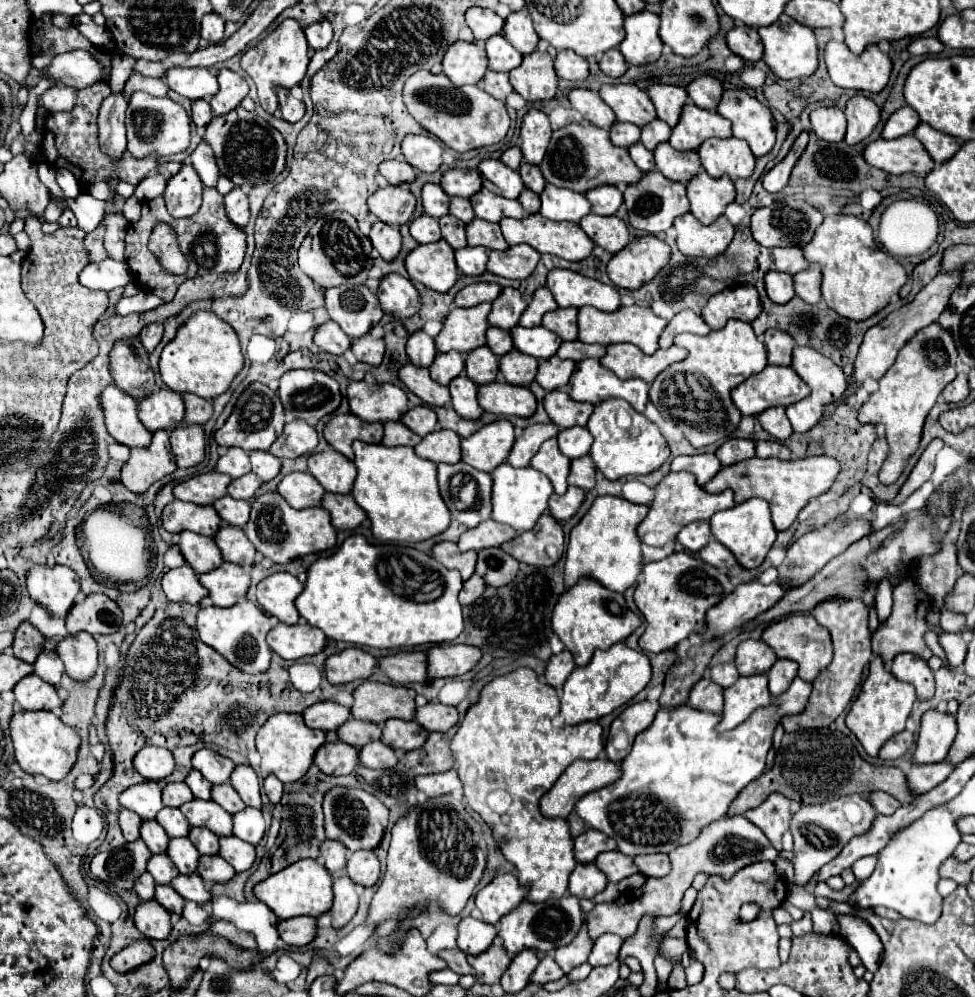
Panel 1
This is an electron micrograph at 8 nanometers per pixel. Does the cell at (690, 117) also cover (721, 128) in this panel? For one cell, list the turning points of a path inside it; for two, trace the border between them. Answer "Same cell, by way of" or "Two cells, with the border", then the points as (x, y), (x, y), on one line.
Same cell, by way of (700, 125), (720, 127)

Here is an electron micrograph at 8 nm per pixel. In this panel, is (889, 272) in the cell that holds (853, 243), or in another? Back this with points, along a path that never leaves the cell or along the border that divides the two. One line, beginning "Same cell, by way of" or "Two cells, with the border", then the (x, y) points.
Same cell, by way of (867, 261)

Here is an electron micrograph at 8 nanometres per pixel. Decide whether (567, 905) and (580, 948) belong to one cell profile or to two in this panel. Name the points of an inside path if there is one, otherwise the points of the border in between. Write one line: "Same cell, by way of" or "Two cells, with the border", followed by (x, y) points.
Two cells, with the border (552, 952), (562, 946), (571, 944), (580, 933), (581, 927), (586, 924)

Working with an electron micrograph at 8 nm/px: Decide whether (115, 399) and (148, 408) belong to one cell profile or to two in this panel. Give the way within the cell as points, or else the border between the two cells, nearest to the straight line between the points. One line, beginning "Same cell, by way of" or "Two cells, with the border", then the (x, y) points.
Two cells, with the border (138, 403), (137, 411), (140, 422), (142, 422), (144, 428), (146, 430), (149, 430), (153, 435)

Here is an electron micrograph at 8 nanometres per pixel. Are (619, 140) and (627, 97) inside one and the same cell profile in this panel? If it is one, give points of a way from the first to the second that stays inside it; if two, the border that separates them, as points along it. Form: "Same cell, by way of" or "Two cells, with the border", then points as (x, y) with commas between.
Two cells, with the border (617, 121), (636, 125), (638, 126), (638, 128), (641, 129)

